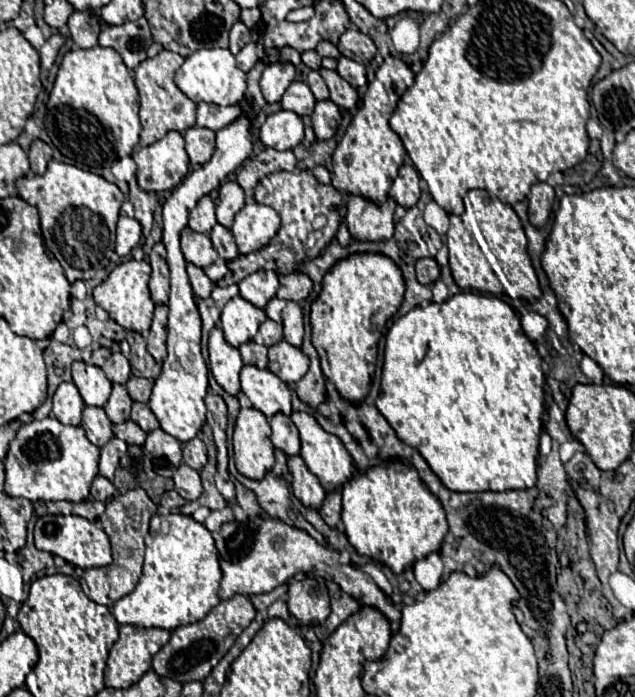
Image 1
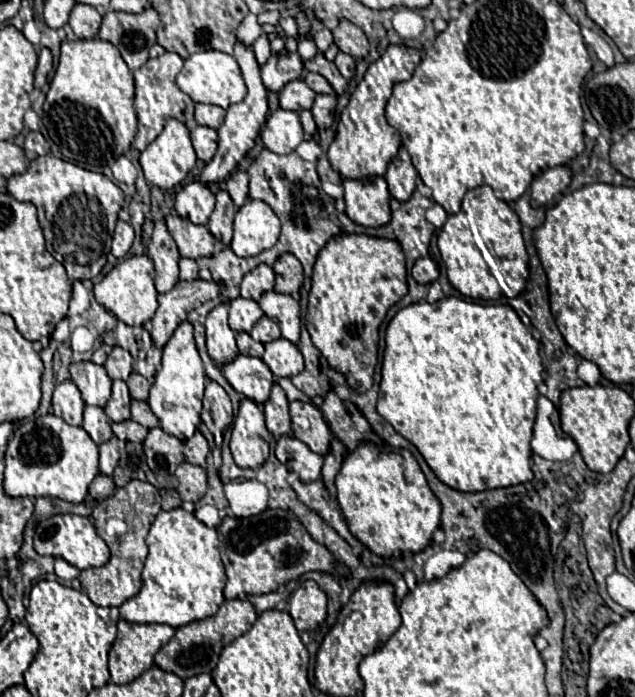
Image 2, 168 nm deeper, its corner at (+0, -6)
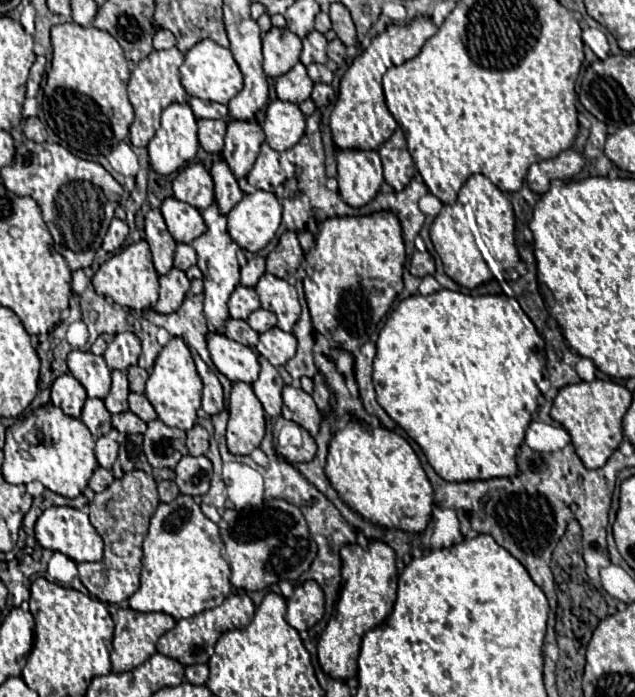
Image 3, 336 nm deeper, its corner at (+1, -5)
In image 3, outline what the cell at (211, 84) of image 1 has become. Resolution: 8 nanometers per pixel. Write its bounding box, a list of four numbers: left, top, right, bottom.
[179,40,243,104]

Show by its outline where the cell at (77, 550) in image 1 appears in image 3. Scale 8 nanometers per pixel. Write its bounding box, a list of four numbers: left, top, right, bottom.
[35,506,103,562]

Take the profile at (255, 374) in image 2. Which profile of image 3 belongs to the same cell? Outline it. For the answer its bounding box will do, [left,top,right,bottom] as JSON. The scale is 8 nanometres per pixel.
[207,334,259,384]

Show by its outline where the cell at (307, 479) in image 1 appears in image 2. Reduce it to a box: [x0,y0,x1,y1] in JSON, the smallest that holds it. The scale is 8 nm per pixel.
[276,437,324,481]

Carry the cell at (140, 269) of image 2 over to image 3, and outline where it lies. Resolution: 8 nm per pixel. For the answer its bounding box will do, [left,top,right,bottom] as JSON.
[93,240,159,312]

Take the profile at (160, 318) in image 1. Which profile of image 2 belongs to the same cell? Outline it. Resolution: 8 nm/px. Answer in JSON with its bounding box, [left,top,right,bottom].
[152,279,220,347]

